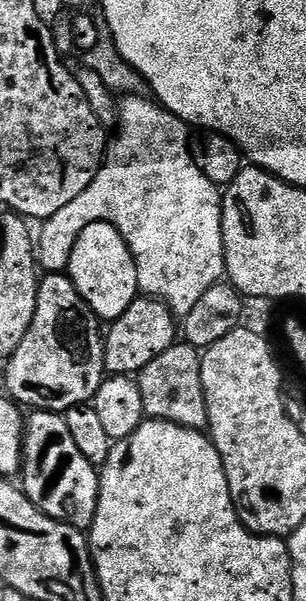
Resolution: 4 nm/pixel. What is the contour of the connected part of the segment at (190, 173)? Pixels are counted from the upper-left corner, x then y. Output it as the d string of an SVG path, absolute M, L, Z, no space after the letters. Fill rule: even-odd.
M126 96L119 101L119 118L118 134L120 134L120 137L113 144L111 141L109 152L105 155L104 162L101 164L94 182L90 182L90 186L86 186L86 190L82 190L82 194L78 194L78 198L74 198L74 202L70 202L70 206L62 206L62 210L58 210L58 214L54 214L50 219L43 221L41 228L44 229L38 232L34 240L36 263L48 274L64 272L70 262L70 254L76 241L77 232L86 230L86 226L90 226L94 222L113 224L122 233L124 241L128 243L128 249L132 251L132 257L138 270L140 292L143 295L151 296L154 300L160 300L168 307L173 316L183 318L186 314L190 314L190 310L194 310L195 304L202 298L202 294L206 294L206 290L210 290L210 286L221 283L226 276L224 270L224 243L222 242L222 192L217 184L210 182L210 178L206 178L206 174L202 174L202 170L196 164L190 144L188 148L189 125L185 124L179 116L169 112L167 108L153 102L151 99L142 96Z

